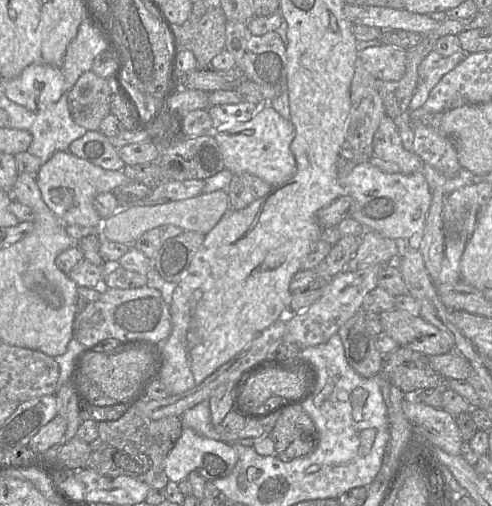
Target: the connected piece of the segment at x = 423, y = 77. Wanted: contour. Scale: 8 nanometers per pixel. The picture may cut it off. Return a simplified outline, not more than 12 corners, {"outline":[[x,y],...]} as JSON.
{"outline":[[432,50],[418,67],[409,111],[422,107],[441,78],[465,56]]}

